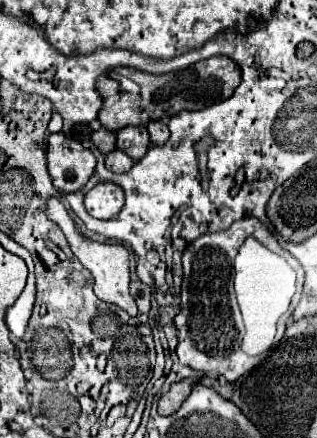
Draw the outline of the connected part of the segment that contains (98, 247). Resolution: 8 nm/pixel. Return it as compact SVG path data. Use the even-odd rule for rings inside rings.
M49 198L49 200L47 200L47 204L45 204L45 214L47 214L47 218L51 218L51 220L63 230L63 234L65 234L65 238L67 238L73 254L75 254L75 256L79 258L79 262L93 274L93 278L95 278L95 294L97 294L101 300L119 306L121 310L125 310L129 316L135 318L139 312L137 312L135 300L133 300L131 294L129 294L129 252L127 252L127 248L125 248L123 244L103 244L103 242L95 242L95 240L83 236L83 234L77 230L73 218L69 216L69 210L67 210L57 198Z

